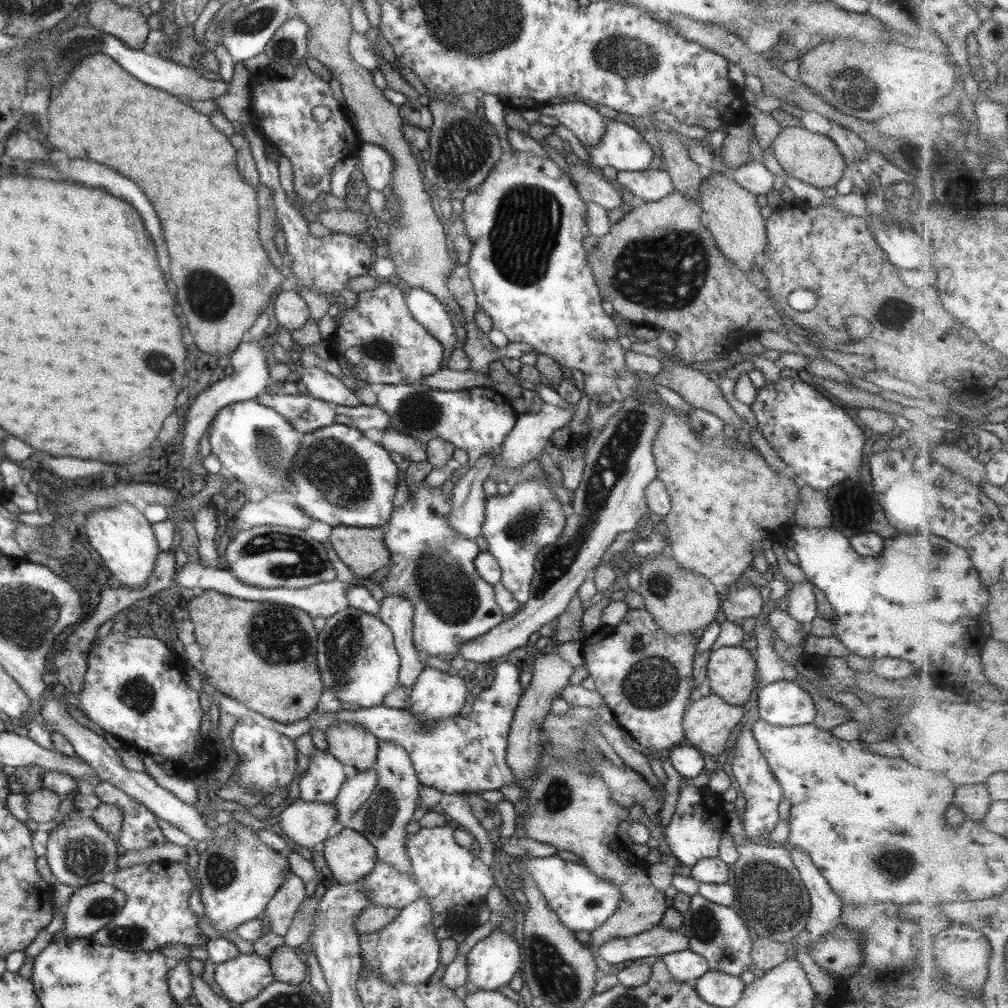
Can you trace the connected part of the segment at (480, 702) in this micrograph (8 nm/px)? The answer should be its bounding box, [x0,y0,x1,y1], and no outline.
[334,659,524,794]

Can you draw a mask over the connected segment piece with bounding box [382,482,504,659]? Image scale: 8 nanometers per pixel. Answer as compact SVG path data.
M427 483L421 484L415 496L399 509L393 509L388 520L388 530L384 535L384 542L391 554L394 566L388 576L382 581L384 596L404 596L412 602L414 608L413 640L416 651L421 657L438 657L440 654L450 654L458 659L458 649L466 642L478 639L492 631L504 621L503 611L496 603L493 585L488 584L479 575L475 567L475 558L480 554L480 549L475 541L460 536L449 527L447 516L451 503L446 501L446 495L441 486L428 487Z

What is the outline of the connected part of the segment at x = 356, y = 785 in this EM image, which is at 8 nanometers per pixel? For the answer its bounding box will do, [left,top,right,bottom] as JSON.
[334,768,377,823]

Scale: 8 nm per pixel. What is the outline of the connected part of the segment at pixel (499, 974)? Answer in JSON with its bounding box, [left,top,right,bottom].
[466,931,523,991]

